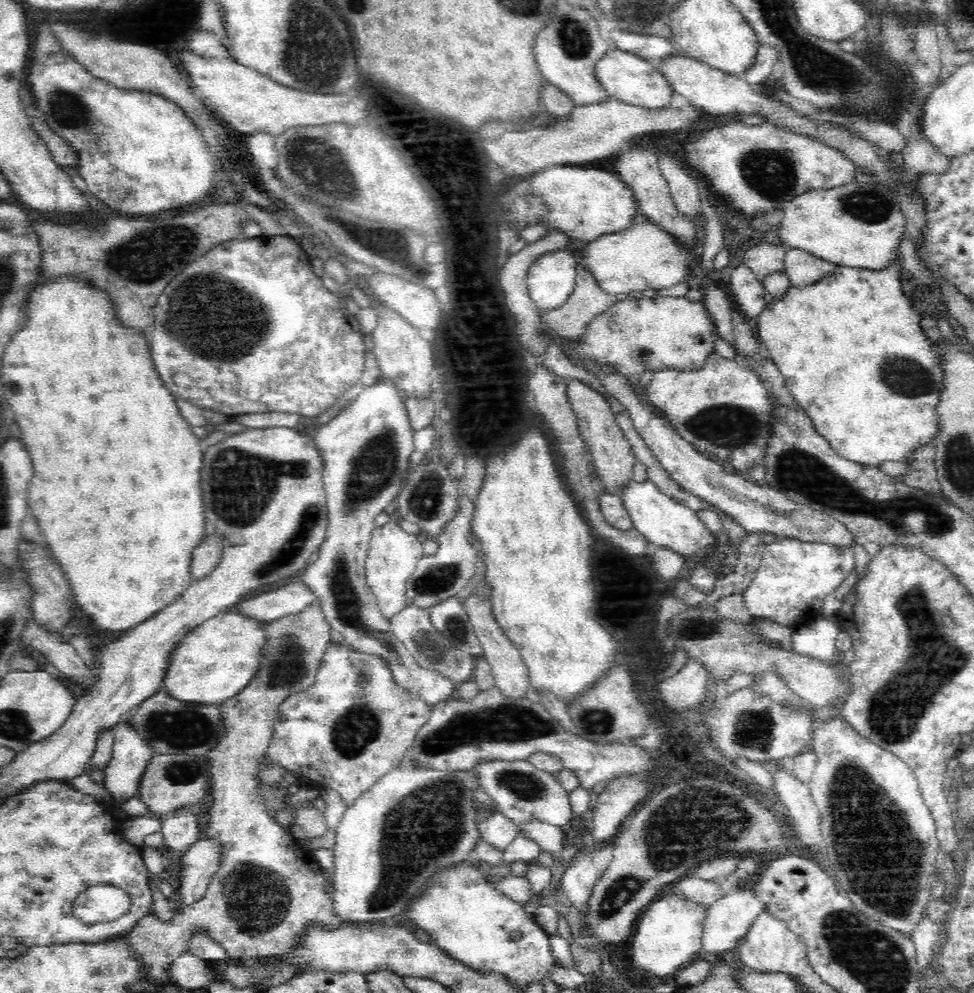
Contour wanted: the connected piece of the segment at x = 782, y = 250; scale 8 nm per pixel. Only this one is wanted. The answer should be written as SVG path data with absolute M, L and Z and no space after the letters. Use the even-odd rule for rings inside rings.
M762 242L761 247L746 251L742 260L746 267L751 268L751 272L754 272L758 280L763 281L770 274L786 273L784 259L787 249L784 244L777 246Z

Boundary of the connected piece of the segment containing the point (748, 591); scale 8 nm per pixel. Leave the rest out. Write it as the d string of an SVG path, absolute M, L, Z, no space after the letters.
M778 536L774 542L766 544L755 578L743 591L744 603L755 618L767 618L778 625L798 628L822 614L825 598L840 588L840 585L852 574L855 564L852 547L834 547L830 544L808 543Z

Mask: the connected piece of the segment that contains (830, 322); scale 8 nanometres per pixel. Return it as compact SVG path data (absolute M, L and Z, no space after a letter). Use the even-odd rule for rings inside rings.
M897 256L895 263L882 270L866 270L864 268L848 268L837 265L837 268L817 283L804 288L790 285L789 289L781 299L774 299L765 306L765 309L757 316L757 335L762 340L764 353L769 355L777 366L780 374L784 377L786 388L794 397L795 402L802 407L806 414L812 419L814 428L823 436L831 447L842 458L865 464L871 467L878 467L886 461L912 460L913 452L924 443L932 441L935 444L935 434L938 432L937 404L943 387L943 370L941 370L941 356L933 342L926 337L925 329L921 325L924 320L918 311L912 308L912 303L906 295L905 282L906 274L903 269L903 260Z

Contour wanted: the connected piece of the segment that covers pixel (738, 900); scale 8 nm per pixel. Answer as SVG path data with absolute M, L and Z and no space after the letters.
M751 884L733 887L726 896L707 907L701 950L706 954L724 954L728 950L734 950L738 944L742 944L746 932L750 930L750 924L762 911L764 911L763 902L755 896Z

